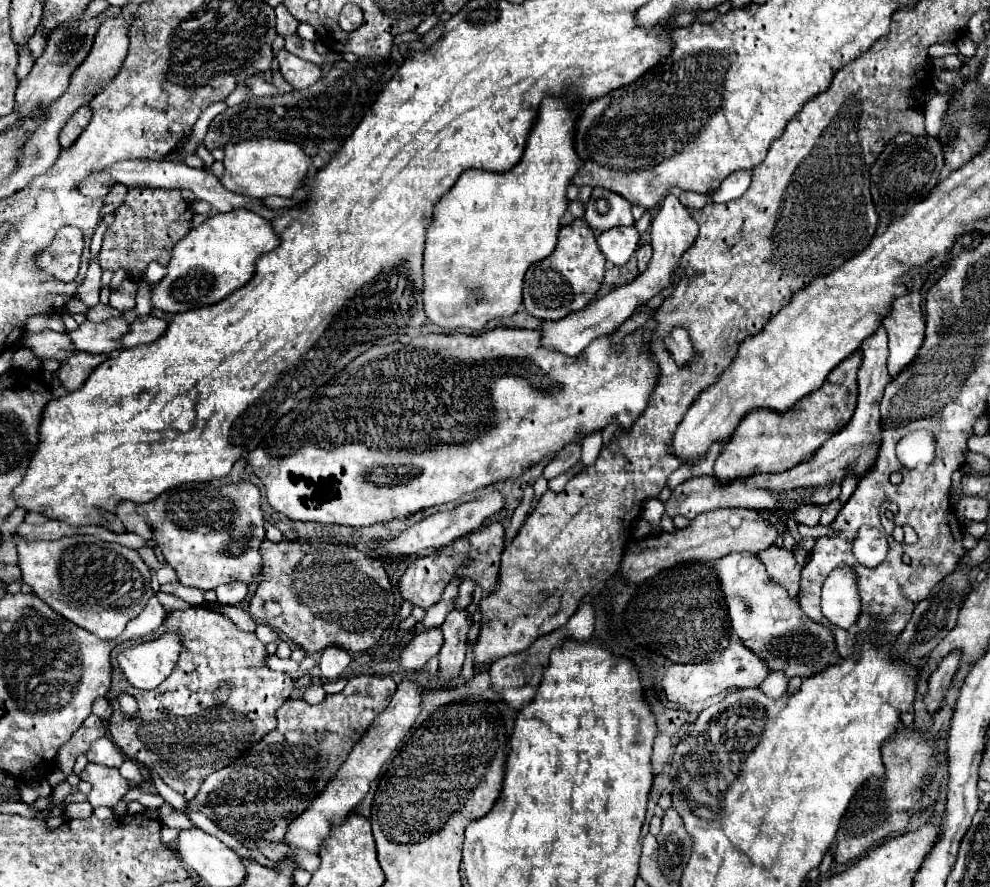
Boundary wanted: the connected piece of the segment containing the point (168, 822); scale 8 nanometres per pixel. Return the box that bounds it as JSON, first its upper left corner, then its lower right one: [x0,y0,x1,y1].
[160,811,196,829]

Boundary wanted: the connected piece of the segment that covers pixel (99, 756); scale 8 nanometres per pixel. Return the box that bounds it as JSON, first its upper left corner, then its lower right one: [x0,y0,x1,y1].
[86,739,124,767]

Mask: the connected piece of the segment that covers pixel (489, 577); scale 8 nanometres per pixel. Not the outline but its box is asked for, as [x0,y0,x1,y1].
[398,521,504,609]

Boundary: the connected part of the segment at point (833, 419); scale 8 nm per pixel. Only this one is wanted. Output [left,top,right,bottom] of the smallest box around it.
[714,351,862,483]

